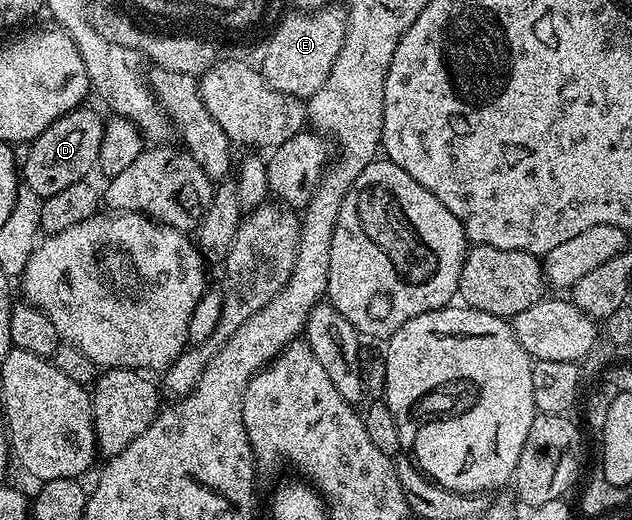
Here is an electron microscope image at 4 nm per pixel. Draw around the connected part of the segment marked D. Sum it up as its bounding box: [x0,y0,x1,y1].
[20,105,104,200]

